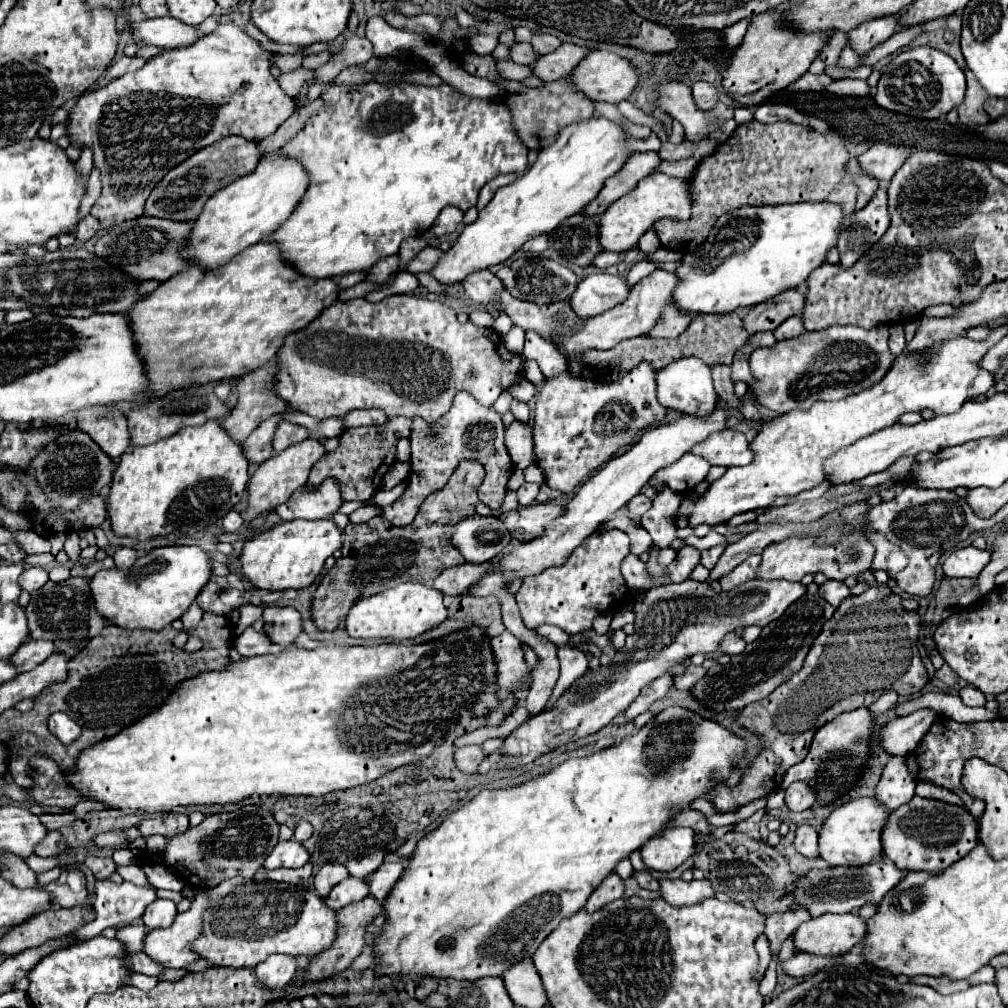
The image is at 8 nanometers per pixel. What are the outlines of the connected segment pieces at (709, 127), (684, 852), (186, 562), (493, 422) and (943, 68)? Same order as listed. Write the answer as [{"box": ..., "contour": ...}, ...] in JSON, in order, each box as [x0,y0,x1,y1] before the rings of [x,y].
[{"box":[659,82,737,144],"contour":[[[681,82],[661,84],[659,104],[667,114],[683,124],[685,138],[691,142],[699,142],[709,138],[713,132],[719,132],[719,142],[723,144],[737,128],[735,120],[723,120],[709,110],[701,110],[693,100],[691,88]]]},{"box":[641,828,695,872],"contour":[[[665,828],[643,848],[641,858],[647,868],[671,872],[695,852],[695,832],[691,828]]]},{"box":[91,546,213,630],"contour":[[[199,546],[153,548],[129,570],[101,570],[91,578],[97,612],[121,628],[161,630],[181,618],[213,576],[211,556]]]},{"box":[383,392,513,526],"contour":[[[459,392],[453,400],[451,410],[433,424],[423,420],[421,416],[413,418],[411,472],[417,478],[417,482],[407,482],[403,496],[393,506],[383,508],[383,516],[395,526],[411,524],[423,500],[429,494],[441,490],[447,484],[453,470],[457,468],[457,464],[465,458],[477,458],[485,466],[485,480],[479,490],[479,500],[491,510],[497,510],[507,492],[507,480],[513,474],[513,464],[505,446],[503,432],[505,426],[501,422],[501,416],[493,408],[481,406],[469,392]]]},{"box":[875,46,965,118],"contour":[[[931,46],[909,48],[881,68],[881,78],[877,84],[875,102],[899,114],[915,118],[941,118],[949,110],[957,108],[965,98],[965,74],[951,56],[937,52]]]}]

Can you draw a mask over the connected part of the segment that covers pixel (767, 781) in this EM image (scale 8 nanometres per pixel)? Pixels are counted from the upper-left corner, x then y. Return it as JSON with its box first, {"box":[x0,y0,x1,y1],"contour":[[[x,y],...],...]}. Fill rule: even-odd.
{"box":[711,586,929,812],"contour":[[[875,586],[859,596],[849,596],[849,600],[843,600],[841,606],[835,610],[833,618],[825,622],[825,628],[821,630],[821,636],[813,642],[813,648],[809,650],[809,656],[805,658],[805,664],[799,672],[791,676],[785,684],[775,688],[767,698],[757,700],[743,708],[737,722],[745,728],[751,728],[763,736],[763,750],[751,764],[757,772],[747,772],[741,776],[739,786],[729,790],[725,784],[719,784],[713,788],[711,802],[719,812],[733,812],[739,806],[745,806],[769,792],[779,790],[779,784],[783,780],[783,774],[789,766],[801,762],[805,758],[805,752],[815,736],[815,732],[827,724],[829,720],[837,718],[839,714],[851,712],[861,706],[871,706],[881,694],[887,690],[895,690],[901,696],[913,696],[923,690],[923,686],[929,680],[929,674],[921,662],[919,650],[917,650],[917,636],[921,630],[921,618],[917,612],[909,612],[903,608],[903,598],[891,592],[887,586]]]}

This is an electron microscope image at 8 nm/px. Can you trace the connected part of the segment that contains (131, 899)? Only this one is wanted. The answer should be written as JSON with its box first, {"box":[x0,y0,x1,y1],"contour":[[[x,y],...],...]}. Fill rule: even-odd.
{"box":[73,878,155,940],"contour":[[[109,878],[105,880],[95,880],[95,890],[93,890],[93,910],[95,910],[95,920],[85,924],[83,928],[79,928],[77,932],[73,932],[73,936],[77,936],[77,940],[89,940],[89,938],[95,938],[99,936],[105,928],[109,926],[127,926],[129,922],[137,920],[143,916],[145,908],[155,900],[155,888],[149,886],[149,888],[141,888],[141,886],[135,886],[131,882],[123,882],[123,884],[115,884],[111,882]]]}

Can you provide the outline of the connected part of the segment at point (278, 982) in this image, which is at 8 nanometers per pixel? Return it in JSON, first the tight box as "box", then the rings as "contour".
{"box":[255,954,297,992],"contour":[[[273,954],[265,962],[255,966],[255,978],[263,990],[277,992],[283,990],[293,980],[295,970],[297,970],[297,962],[293,956]]]}

